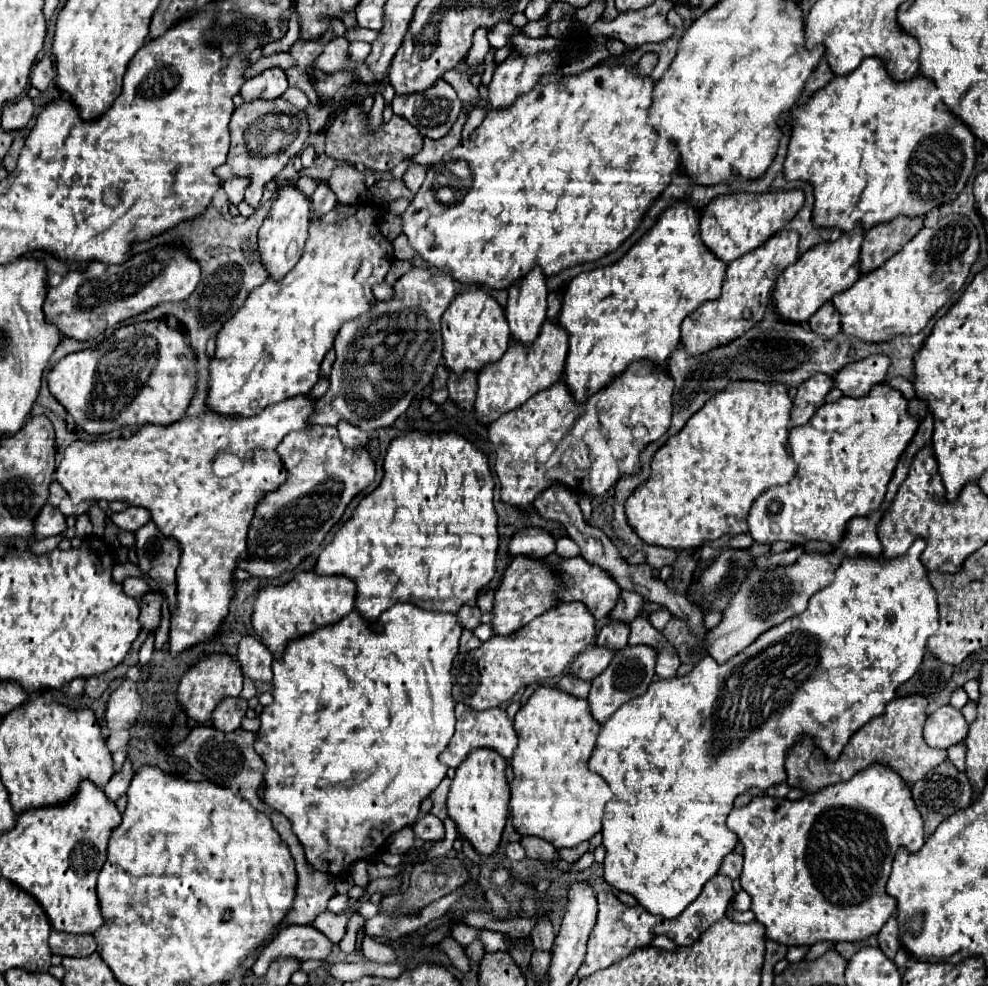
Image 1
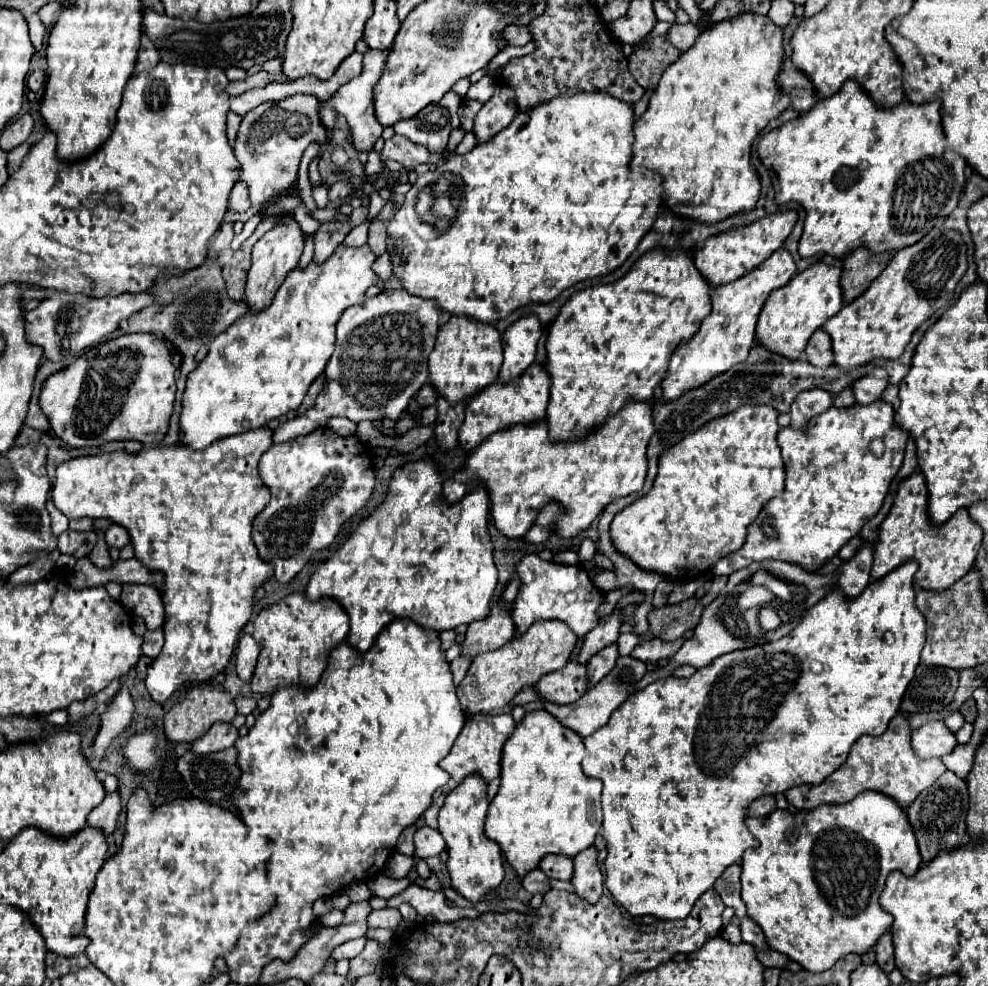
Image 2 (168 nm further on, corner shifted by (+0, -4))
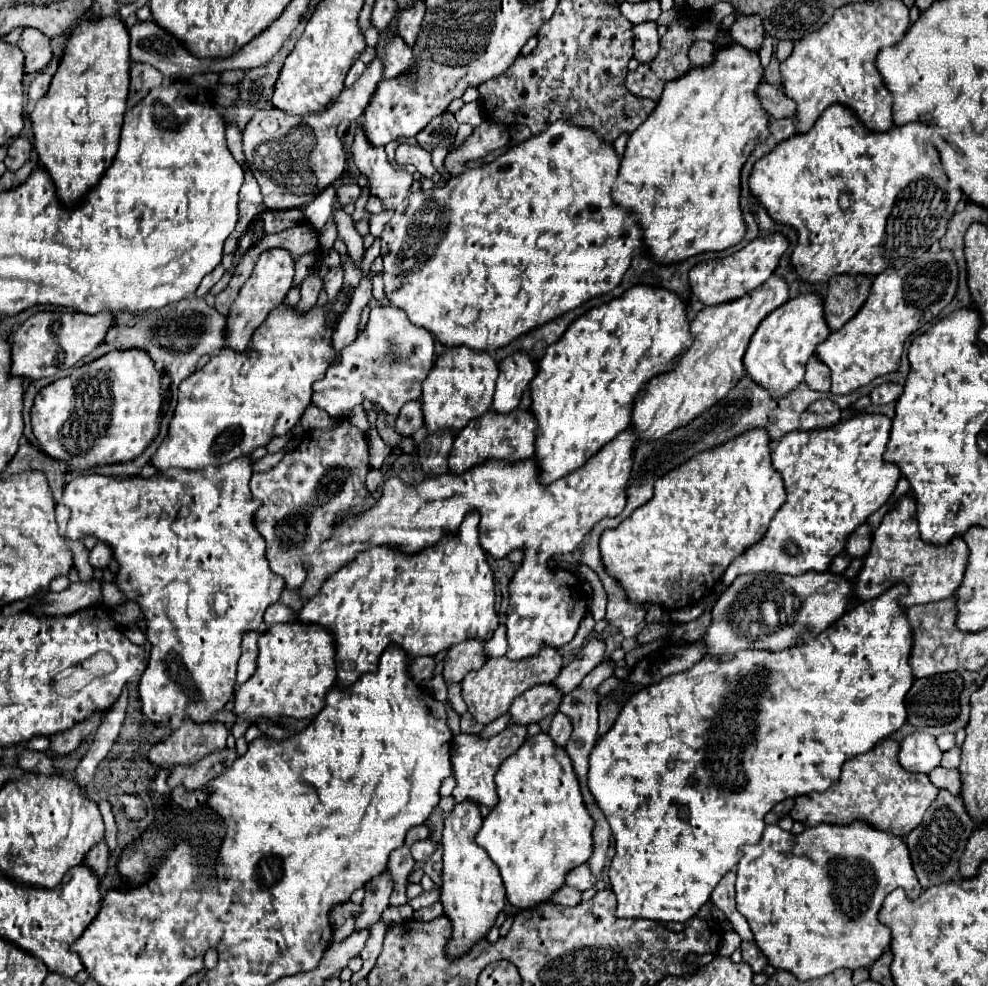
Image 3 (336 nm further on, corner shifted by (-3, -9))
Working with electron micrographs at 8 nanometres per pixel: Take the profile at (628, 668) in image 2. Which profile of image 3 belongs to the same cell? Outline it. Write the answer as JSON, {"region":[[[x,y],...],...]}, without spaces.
{"region":[[[558,712],[554,716],[554,720],[552,720],[552,726],[550,726],[548,734],[550,734],[550,738],[554,740],[556,746],[564,746],[568,742],[568,738],[570,738],[570,730],[572,730],[570,718],[566,718],[564,714]]]}

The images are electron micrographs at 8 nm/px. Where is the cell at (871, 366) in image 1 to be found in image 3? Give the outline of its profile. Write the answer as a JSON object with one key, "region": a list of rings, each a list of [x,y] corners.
{"region":[[[888,382],[888,384],[880,384],[872,390],[870,398],[872,398],[872,404],[890,404],[890,402],[896,402],[896,398],[902,394],[902,386],[900,384],[894,384],[894,382]]]}

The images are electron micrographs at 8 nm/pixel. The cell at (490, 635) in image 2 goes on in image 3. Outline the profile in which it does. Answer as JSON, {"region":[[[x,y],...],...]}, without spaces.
{"region":[[[466,640],[454,646],[452,650],[448,650],[448,654],[444,656],[444,670],[442,670],[444,682],[446,684],[460,682],[468,672],[480,670],[486,662],[482,650],[484,650],[484,642],[480,640]]]}

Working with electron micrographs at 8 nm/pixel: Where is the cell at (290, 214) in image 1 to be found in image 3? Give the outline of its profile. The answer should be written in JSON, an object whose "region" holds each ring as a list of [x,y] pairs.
{"region":[[[274,248],[258,258],[252,276],[244,282],[242,290],[238,292],[238,298],[234,300],[234,306],[230,306],[230,314],[226,316],[226,342],[224,342],[226,348],[232,348],[236,352],[244,352],[248,348],[254,330],[286,298],[288,290],[292,288],[292,278],[294,278],[294,260],[286,250]]]}

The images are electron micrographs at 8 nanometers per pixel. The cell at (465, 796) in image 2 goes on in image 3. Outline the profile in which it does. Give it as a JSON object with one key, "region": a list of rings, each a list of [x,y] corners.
{"region":[[[462,802],[454,806],[452,814],[444,820],[442,830],[442,850],[444,850],[444,868],[442,868],[442,886],[440,902],[444,906],[444,916],[452,922],[452,936],[448,942],[448,958],[460,958],[460,954],[470,952],[476,942],[488,936],[490,928],[496,922],[496,916],[506,904],[504,884],[494,862],[474,840],[476,832],[482,826],[482,816],[478,804]]]}

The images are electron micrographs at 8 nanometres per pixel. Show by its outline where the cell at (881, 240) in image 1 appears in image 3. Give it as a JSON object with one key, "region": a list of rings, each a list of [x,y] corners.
{"region":[[[834,276],[828,282],[828,292],[824,296],[824,318],[830,332],[840,330],[854,314],[862,308],[868,298],[872,278],[866,276]]]}

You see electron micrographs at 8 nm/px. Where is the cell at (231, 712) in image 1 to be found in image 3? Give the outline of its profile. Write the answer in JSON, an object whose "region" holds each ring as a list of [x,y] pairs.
{"region":[[[216,750],[192,766],[176,766],[168,776],[168,786],[184,786],[188,792],[202,788],[208,780],[218,778],[236,760],[236,750]]]}

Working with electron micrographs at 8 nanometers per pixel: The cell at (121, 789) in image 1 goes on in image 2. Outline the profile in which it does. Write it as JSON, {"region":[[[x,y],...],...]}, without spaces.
{"region":[[[119,791],[107,793],[107,797],[103,799],[103,803],[101,803],[99,807],[95,807],[95,809],[89,813],[87,823],[93,825],[93,827],[103,829],[103,831],[109,835],[109,833],[115,829],[119,811],[121,811],[121,805],[119,805]]]}

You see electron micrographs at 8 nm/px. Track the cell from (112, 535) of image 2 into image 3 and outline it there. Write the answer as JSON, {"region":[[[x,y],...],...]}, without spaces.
{"region":[[[96,542],[96,546],[90,550],[88,562],[92,564],[92,568],[106,568],[106,564],[112,560],[112,550],[108,544]]]}

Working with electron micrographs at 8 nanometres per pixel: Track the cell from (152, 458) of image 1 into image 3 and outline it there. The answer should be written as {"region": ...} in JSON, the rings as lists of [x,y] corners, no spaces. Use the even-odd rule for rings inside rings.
{"region":[[[242,456],[220,468],[170,468],[154,480],[116,480],[100,474],[80,474],[64,488],[62,504],[72,510],[66,536],[70,540],[96,536],[112,548],[114,560],[120,564],[116,586],[124,592],[126,600],[140,606],[146,620],[146,636],[152,650],[138,692],[144,720],[150,724],[162,724],[172,716],[180,720],[188,718],[196,724],[210,722],[234,694],[236,664],[244,632],[260,630],[264,626],[262,616],[266,608],[278,602],[284,590],[284,580],[276,576],[266,562],[264,540],[254,526],[258,500],[250,494],[250,476],[250,460]],[[218,592],[228,598],[228,608],[224,612],[214,610]]]}

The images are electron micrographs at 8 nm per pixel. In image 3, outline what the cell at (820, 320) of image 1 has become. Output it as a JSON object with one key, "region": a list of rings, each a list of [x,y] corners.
{"region":[[[816,356],[810,358],[808,366],[806,366],[806,384],[812,390],[818,392],[830,392],[830,370],[826,370],[828,366],[822,366],[822,362],[818,362]]]}

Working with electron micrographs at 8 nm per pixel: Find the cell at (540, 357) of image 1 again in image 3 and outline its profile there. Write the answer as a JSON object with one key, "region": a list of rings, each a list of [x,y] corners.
{"region":[[[488,410],[482,418],[470,420],[464,430],[458,432],[454,438],[454,448],[450,452],[448,464],[452,474],[462,474],[474,466],[480,466],[486,460],[502,460],[502,462],[516,462],[516,460],[530,460],[534,456],[534,430],[536,420],[526,410],[512,410],[510,414],[498,414]]]}

